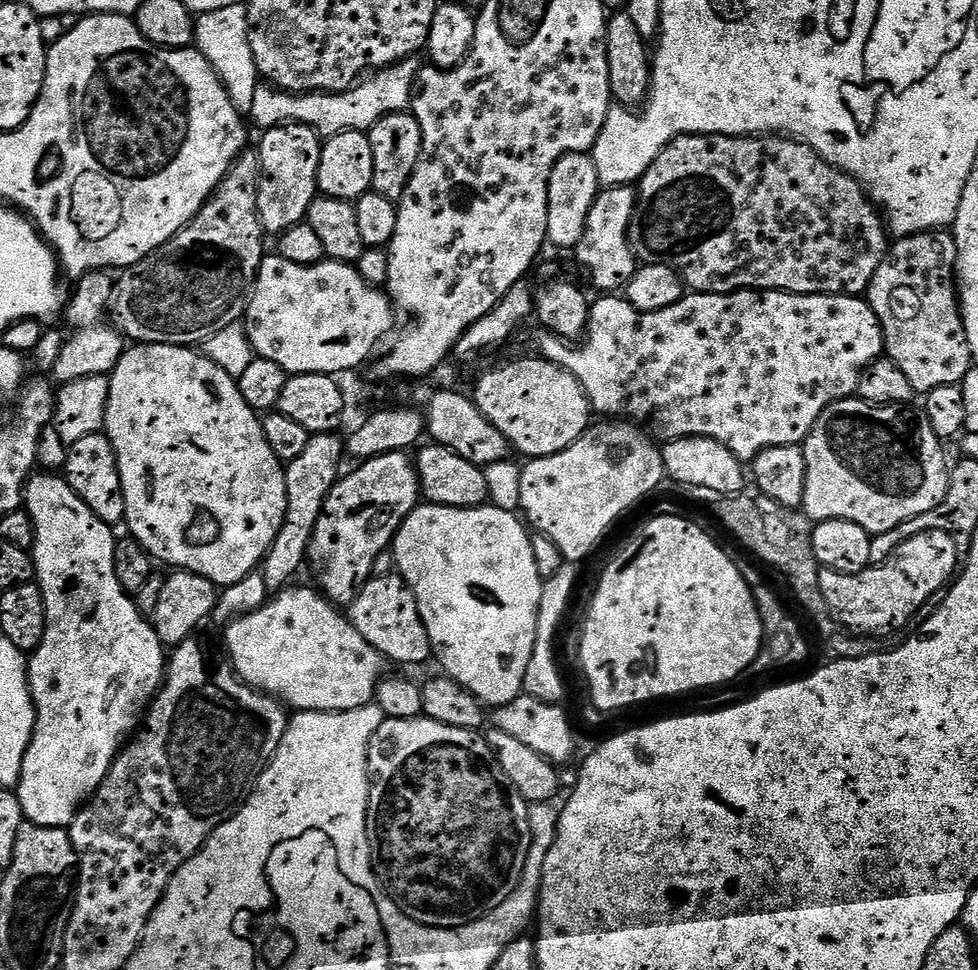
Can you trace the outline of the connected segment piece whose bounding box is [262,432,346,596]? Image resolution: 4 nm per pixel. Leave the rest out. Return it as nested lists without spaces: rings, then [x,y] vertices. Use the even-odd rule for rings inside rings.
[[[318,432],[309,435],[306,450],[298,454],[298,458],[287,461],[284,469],[286,478],[286,518],[282,522],[282,530],[278,530],[278,538],[264,555],[262,573],[264,586],[269,595],[277,595],[293,583],[292,580],[300,572],[300,567],[308,560],[308,544],[314,538],[314,530],[318,526],[318,518],[324,509],[330,490],[342,475],[340,463],[346,460],[346,444],[339,440],[336,432]]]

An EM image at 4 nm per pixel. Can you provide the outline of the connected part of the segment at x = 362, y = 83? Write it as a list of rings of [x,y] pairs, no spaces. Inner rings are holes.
[[[409,58],[394,64],[390,68],[381,68],[361,79],[347,92],[310,92],[293,94],[282,92],[275,86],[257,86],[254,90],[254,106],[250,120],[260,130],[279,128],[281,124],[305,124],[321,137],[327,138],[339,132],[367,132],[374,127],[383,116],[392,112],[403,112],[412,102],[412,85],[416,83],[418,64]]]

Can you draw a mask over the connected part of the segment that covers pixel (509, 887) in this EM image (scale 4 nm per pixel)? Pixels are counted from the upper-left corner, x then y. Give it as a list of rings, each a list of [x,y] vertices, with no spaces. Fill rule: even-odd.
[[[427,718],[418,720],[381,719],[378,730],[372,732],[368,747],[368,841],[372,851],[372,862],[375,865],[376,879],[380,887],[388,893],[388,897],[400,907],[414,922],[424,924],[428,928],[461,928],[492,912],[519,886],[522,870],[526,866],[526,854],[530,854],[532,831],[528,817],[528,801],[514,790],[510,778],[498,766],[496,756],[490,750],[487,739],[480,732],[458,730],[454,726],[442,726],[442,722],[434,722]]]

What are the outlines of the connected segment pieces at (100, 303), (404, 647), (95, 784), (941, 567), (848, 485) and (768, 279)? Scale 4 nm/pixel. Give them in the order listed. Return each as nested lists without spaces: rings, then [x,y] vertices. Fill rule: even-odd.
[[[107,271],[88,272],[75,281],[76,293],[72,300],[67,301],[66,316],[72,323],[76,333],[69,335],[64,341],[62,354],[58,354],[58,362],[51,371],[53,377],[60,379],[61,385],[74,382],[78,378],[91,376],[108,376],[116,368],[117,362],[126,351],[126,340],[117,332],[111,323],[104,321],[104,315],[109,315],[110,305],[114,300],[114,280]]]
[[[399,574],[373,576],[368,585],[356,595],[356,601],[350,605],[350,619],[358,634],[366,638],[368,645],[377,648],[381,656],[389,661],[424,664],[428,659],[433,659],[432,643],[420,617],[418,602],[410,586]]]
[[[36,474],[29,479],[24,490],[24,504],[36,531],[36,540],[30,551],[32,559],[36,561],[34,580],[39,584],[42,598],[46,602],[46,634],[28,660],[28,686],[32,690],[32,702],[36,706],[36,728],[32,732],[32,740],[28,743],[22,762],[18,795],[24,815],[31,823],[51,828],[68,828],[82,805],[91,800],[93,794],[100,789],[100,783],[112,769],[113,762],[122,751],[122,745],[137,731],[142,717],[147,713],[152,701],[156,699],[156,693],[160,691],[166,679],[166,648],[161,644],[149,617],[143,616],[137,610],[135,599],[125,592],[124,587],[118,582],[118,574],[114,570],[116,541],[111,533],[111,524],[102,522],[102,518],[98,518],[94,510],[90,510],[90,506],[86,506],[86,502],[82,502],[78,494],[74,494],[67,480],[56,474],[40,475],[44,476]]]
[[[930,530],[914,534],[914,538],[887,553],[881,564],[873,563],[858,574],[838,574],[838,570],[821,568],[822,598],[826,598],[826,606],[830,606],[832,617],[841,629],[857,636],[888,638],[891,632],[902,631],[912,615],[957,575],[961,560],[956,544],[957,537],[948,532]]]
[[[859,398],[836,400],[814,422],[802,445],[806,458],[806,490],[802,511],[809,520],[845,520],[858,522],[862,530],[873,536],[902,522],[918,518],[946,498],[949,461],[944,461],[945,445],[934,434],[927,416],[912,406],[868,404]]]
[[[776,134],[771,138],[757,138],[754,136],[679,136],[671,144],[665,146],[662,154],[658,154],[656,161],[646,170],[646,174],[641,176],[638,181],[638,195],[636,197],[636,212],[632,215],[632,221],[628,227],[628,247],[639,261],[640,264],[665,264],[680,275],[681,280],[693,293],[703,294],[713,292],[727,296],[729,292],[741,290],[763,290],[765,292],[792,292],[796,296],[859,296],[863,297],[868,291],[870,282],[878,270],[878,266],[884,260],[884,253],[890,244],[890,236],[886,231],[886,220],[872,203],[865,187],[856,179],[855,176],[847,171],[836,168],[833,164],[827,164],[809,144],[801,144],[798,140],[785,138],[783,135]]]

